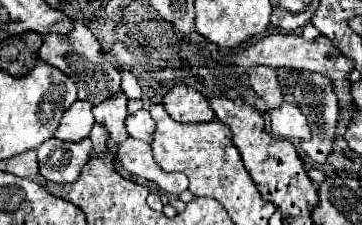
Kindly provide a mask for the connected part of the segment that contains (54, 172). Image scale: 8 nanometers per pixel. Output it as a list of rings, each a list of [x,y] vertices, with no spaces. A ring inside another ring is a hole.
[[[52,138],[38,148],[40,174],[56,184],[76,182],[88,158],[90,158],[90,140],[74,144]]]

